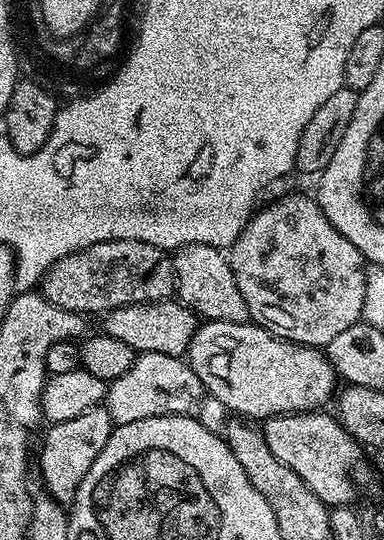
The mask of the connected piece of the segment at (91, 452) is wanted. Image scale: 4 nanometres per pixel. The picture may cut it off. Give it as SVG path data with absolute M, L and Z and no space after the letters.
M98 404L90 411L82 411L82 415L77 415L74 419L66 419L57 425L49 424L47 428L48 434L40 445L39 476L43 488L53 499L71 503L86 471L90 471L90 463L94 463L94 459L98 459L98 451L106 447L106 439L110 439L114 422L107 408Z

